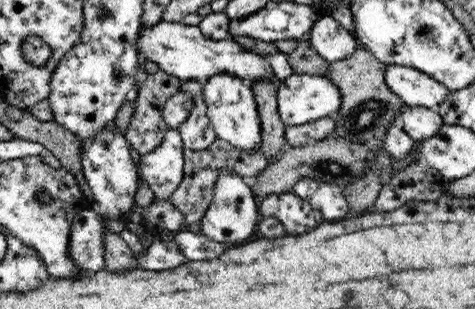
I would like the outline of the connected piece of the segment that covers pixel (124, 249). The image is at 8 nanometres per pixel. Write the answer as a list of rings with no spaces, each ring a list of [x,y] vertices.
[[[104,232],[104,257],[106,269],[110,272],[127,272],[139,267],[131,247],[119,233]]]

